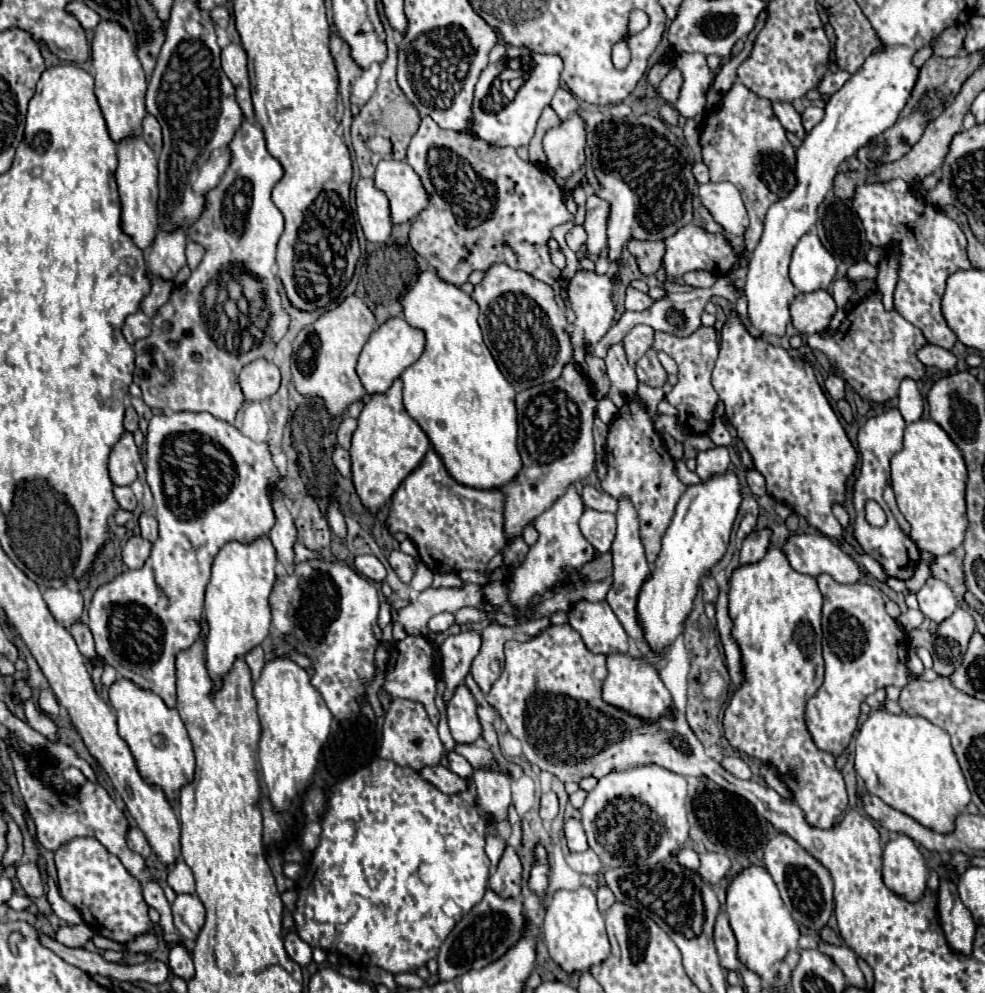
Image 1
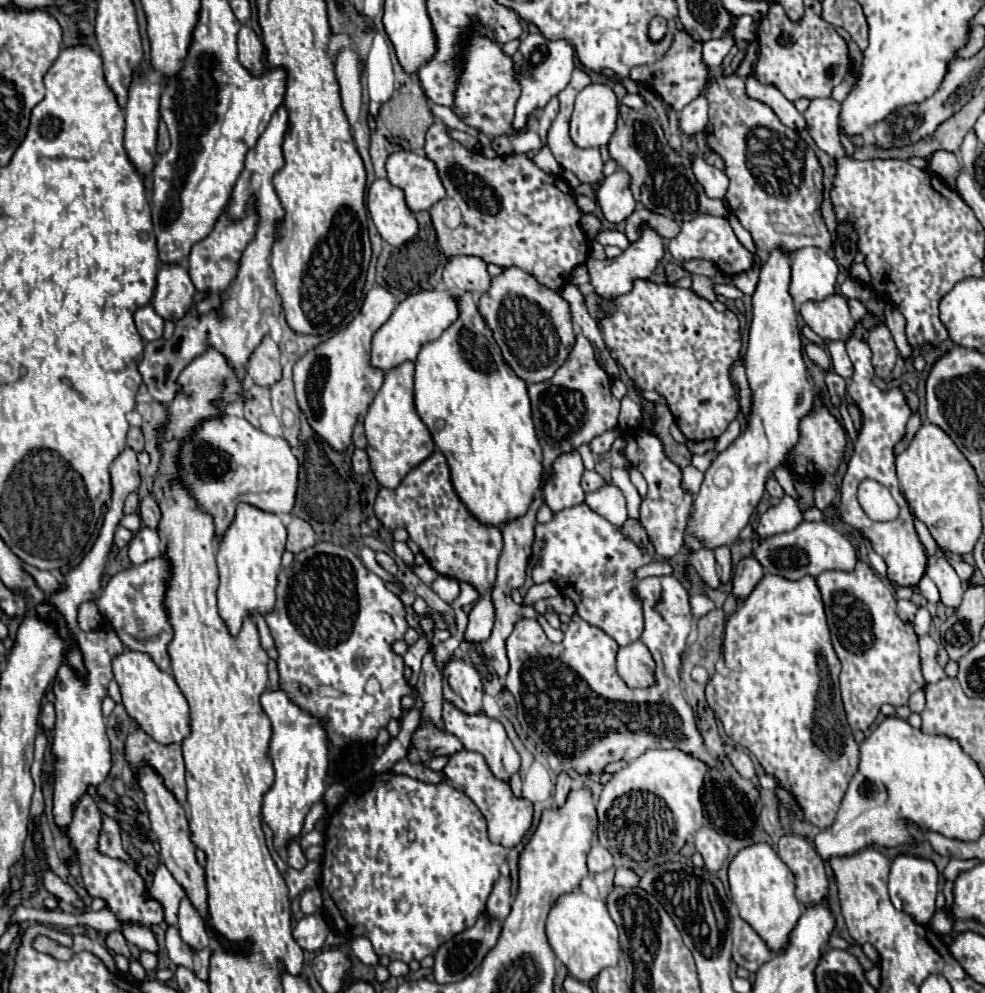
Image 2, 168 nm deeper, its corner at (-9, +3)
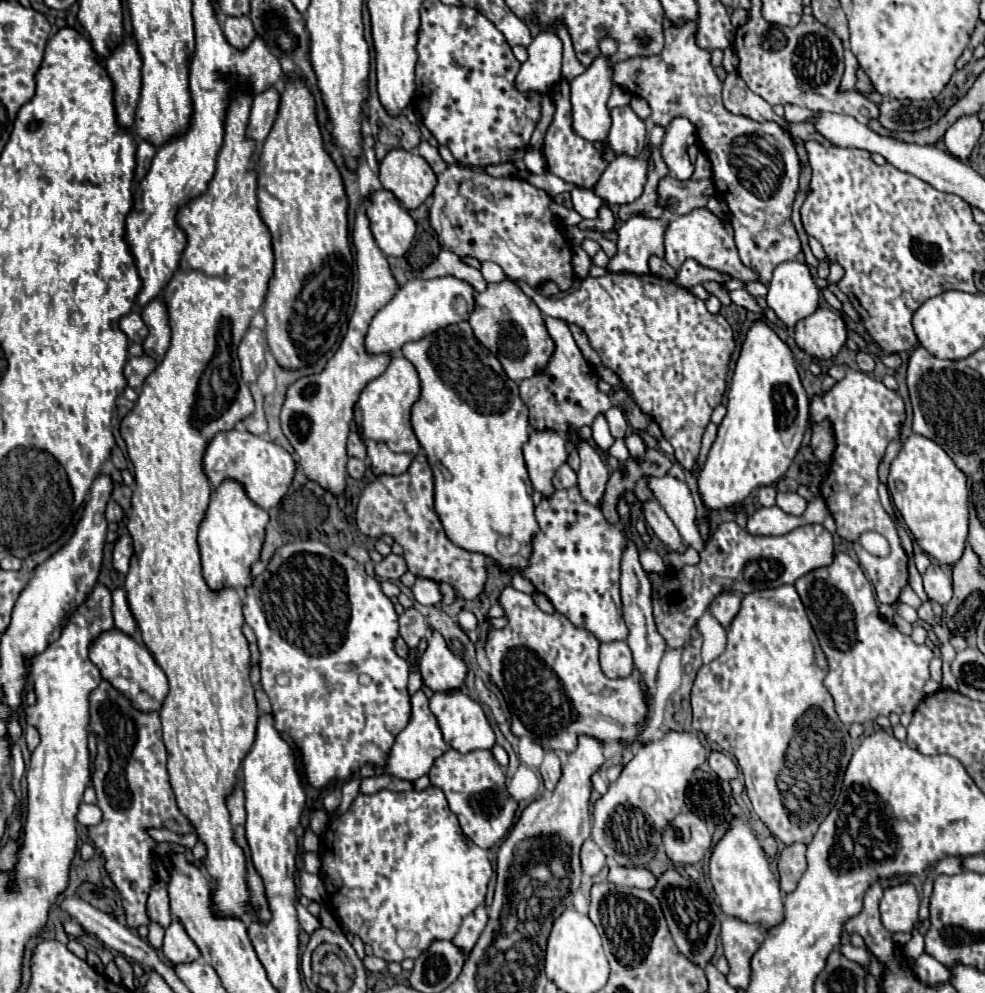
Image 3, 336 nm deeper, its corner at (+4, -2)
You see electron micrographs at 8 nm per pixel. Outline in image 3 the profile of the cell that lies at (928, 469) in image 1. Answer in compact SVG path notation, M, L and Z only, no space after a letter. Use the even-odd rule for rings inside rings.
M909 436L891 464L887 488L917 544L939 564L953 566L967 545L969 500L965 474L947 452L925 436Z

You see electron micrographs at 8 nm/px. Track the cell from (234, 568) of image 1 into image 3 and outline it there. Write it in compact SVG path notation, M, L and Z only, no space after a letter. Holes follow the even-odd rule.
M225 478L213 492L205 516L199 524L199 550L203 562L203 576L209 588L219 590L225 586L233 586L243 590L251 582L249 568L255 560L259 560L259 552L265 538L265 526L269 522L269 514L259 508L247 496L241 482L233 478Z

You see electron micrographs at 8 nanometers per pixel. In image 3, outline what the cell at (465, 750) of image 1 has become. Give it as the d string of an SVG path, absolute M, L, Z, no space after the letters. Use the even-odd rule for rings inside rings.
M419 690L413 698L411 698L411 706L413 706L413 718L411 722L397 734L395 738L395 744L393 744L393 750L389 754L389 762L387 762L387 772L393 774L395 778L401 778L401 780L417 780L421 778L423 774L427 774L433 766L433 762L445 754L445 750L449 748L441 736L441 728L437 724L437 718L435 714L429 710L429 700L427 696Z

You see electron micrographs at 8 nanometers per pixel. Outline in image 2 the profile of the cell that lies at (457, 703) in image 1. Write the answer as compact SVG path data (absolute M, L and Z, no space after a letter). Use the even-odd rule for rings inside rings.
M452 659L446 663L442 675L446 683L444 701L450 701L456 709L468 715L482 713L482 695L484 695L482 681L478 671L472 665L460 659Z

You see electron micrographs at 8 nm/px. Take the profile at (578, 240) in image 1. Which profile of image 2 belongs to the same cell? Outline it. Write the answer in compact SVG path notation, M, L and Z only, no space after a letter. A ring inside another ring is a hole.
M584 215L580 221L580 229L588 235L588 237L596 237L596 233L600 231L600 221L594 215Z

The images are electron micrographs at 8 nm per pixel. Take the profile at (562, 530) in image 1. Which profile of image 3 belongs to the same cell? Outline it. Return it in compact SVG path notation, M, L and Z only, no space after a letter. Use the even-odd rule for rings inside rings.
M531 430L527 444L523 446L527 470L533 488L541 494L553 494L553 470L567 460L567 440L555 430Z

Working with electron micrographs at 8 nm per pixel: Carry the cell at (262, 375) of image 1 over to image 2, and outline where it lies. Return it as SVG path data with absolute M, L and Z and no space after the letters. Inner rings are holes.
M266 337L266 341L262 341L262 345L252 353L248 375L260 387L274 387L282 379L280 349L270 337Z

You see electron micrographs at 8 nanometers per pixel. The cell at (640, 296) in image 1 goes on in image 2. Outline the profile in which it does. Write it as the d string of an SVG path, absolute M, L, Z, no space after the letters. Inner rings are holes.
M638 279L634 289L614 303L614 309L602 319L602 333L606 345L614 351L618 363L626 369L628 377L644 391L658 391L666 397L680 431L690 441L704 441L720 437L726 427L738 417L736 389L730 383L728 367L740 355L738 319L732 311L718 313L706 299L690 289L672 285L656 285L648 279Z

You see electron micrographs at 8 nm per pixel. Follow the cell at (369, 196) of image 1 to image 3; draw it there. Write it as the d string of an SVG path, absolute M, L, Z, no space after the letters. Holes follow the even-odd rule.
M375 190L367 210L375 242L387 256L403 256L415 238L415 220L389 190Z

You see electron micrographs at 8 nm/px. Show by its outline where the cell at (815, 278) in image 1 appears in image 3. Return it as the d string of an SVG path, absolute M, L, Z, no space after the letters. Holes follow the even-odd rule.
M783 262L773 272L767 292L767 306L783 322L785 330L795 330L795 324L817 310L819 288L813 282L809 266L803 262Z

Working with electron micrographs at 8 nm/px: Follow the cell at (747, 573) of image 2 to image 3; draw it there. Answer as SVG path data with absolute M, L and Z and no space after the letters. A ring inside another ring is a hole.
M725 592L725 594L719 594L719 596L711 602L709 612L711 612L711 616L713 616L723 628L727 628L727 626L731 624L731 620L735 618L735 614L739 612L739 606L741 606L741 598L739 598L737 594Z

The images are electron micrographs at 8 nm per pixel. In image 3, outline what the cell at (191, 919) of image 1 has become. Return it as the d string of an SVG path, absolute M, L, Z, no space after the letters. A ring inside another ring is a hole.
M173 920L171 926L165 930L165 938L163 938L163 948L161 950L163 950L165 958L173 966L199 960L199 956L201 956L197 944L187 936L187 932L181 926L179 920Z

